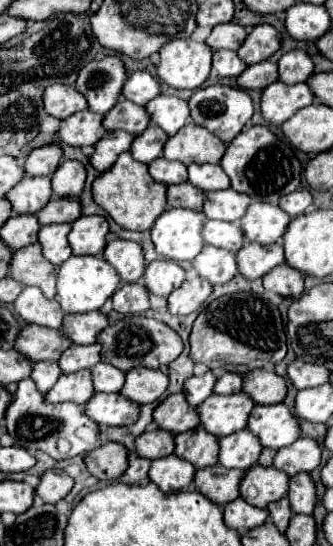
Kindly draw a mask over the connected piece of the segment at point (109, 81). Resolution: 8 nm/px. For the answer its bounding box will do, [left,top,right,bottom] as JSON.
[75,56,125,114]

